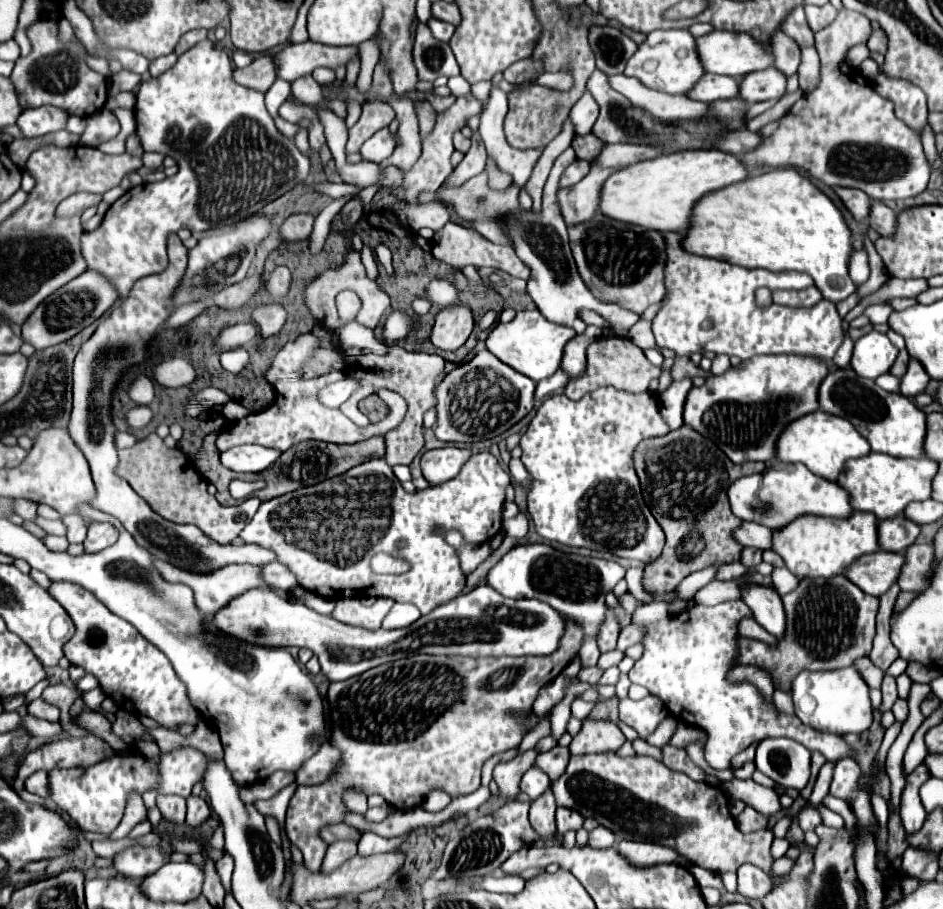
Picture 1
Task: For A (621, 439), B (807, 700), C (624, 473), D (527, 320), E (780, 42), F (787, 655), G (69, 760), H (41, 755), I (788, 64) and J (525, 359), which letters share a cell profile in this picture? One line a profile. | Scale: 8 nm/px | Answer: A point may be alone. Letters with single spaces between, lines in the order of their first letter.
A C
B
D J
E I
F
G H

